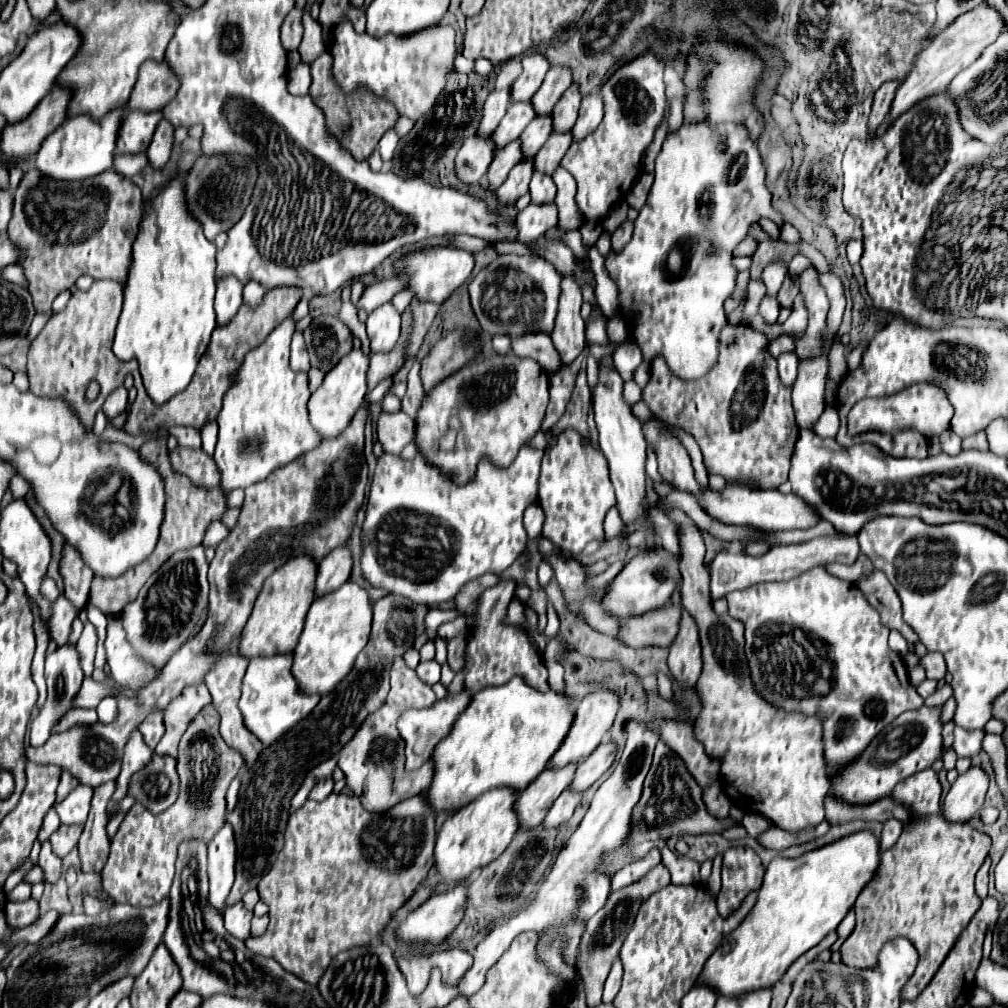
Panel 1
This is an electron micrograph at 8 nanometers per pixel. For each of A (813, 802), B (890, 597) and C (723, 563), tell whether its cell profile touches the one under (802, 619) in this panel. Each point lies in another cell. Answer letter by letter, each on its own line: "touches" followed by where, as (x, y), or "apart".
A: touches (773, 703)
B: touches (872, 607)
C: touches (775, 581)

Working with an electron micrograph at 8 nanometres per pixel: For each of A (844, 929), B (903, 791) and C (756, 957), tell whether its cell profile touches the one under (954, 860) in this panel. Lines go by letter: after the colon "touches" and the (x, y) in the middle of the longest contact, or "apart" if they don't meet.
A: touches (854, 923)
B: touches (926, 814)
C: touches (869, 881)

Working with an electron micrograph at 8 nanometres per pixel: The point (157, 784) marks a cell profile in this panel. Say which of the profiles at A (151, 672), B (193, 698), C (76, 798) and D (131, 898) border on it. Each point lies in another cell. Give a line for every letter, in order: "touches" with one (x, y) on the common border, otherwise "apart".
A: apart
B: touches (165, 755)
C: apart
D: touches (168, 806)

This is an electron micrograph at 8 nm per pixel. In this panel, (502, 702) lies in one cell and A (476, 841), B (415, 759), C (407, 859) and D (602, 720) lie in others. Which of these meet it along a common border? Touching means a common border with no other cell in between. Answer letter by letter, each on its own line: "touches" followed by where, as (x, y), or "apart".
A: touches (483, 793)
B: touches (452, 726)
C: touches (428, 805)
D: touches (566, 734)

